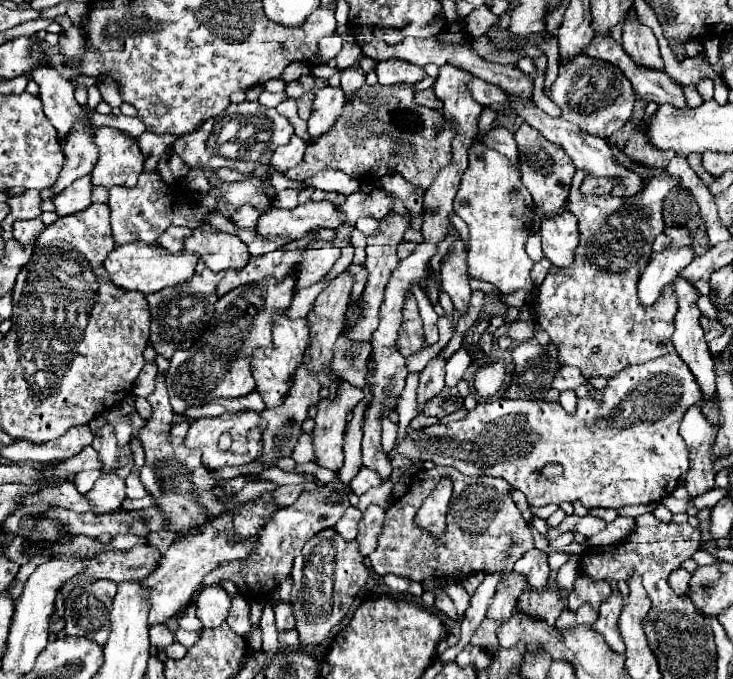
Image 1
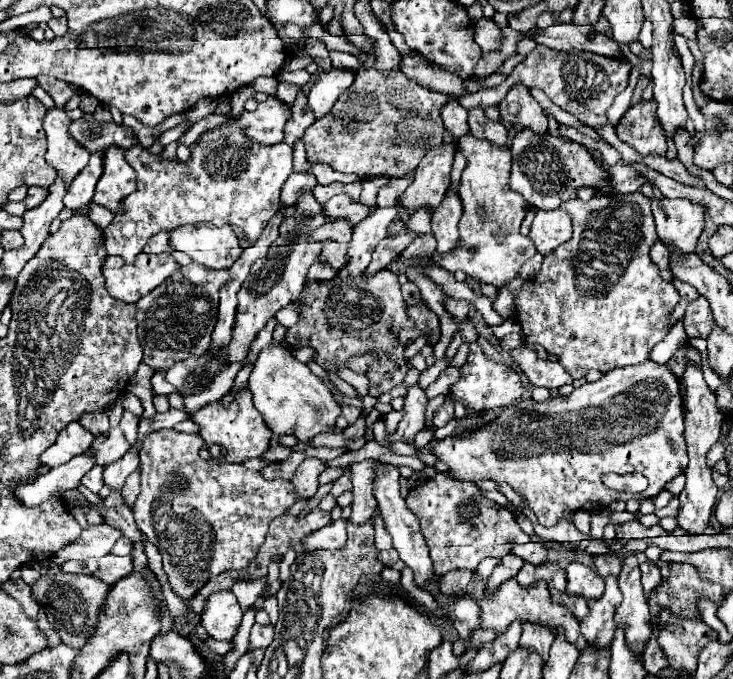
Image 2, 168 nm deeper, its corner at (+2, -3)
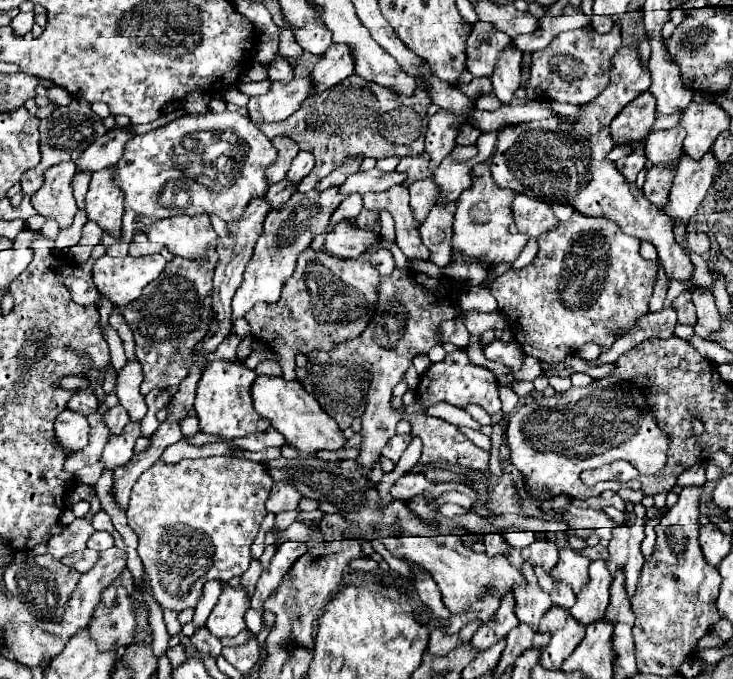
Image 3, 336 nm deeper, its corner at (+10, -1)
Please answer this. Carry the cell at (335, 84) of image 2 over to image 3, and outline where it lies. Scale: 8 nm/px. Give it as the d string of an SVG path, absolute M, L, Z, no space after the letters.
M332 43L332 47L320 57L318 65L310 73L318 91L334 87L354 73L354 55L346 43Z

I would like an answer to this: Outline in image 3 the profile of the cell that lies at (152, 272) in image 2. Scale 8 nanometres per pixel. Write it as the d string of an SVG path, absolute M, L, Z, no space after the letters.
M104 255L94 263L92 277L98 291L110 299L116 307L126 307L140 297L142 289L154 281L164 269L166 259L162 255L130 257L124 259Z

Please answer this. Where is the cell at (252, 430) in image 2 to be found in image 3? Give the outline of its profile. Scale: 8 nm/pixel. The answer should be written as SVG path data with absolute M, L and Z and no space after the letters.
M214 361L208 363L204 369L200 381L198 381L198 391L196 391L196 415L200 419L200 431L212 433L224 439L234 439L234 437L246 437L250 433L262 433L270 429L268 419L260 417L254 407L252 407L252 383L256 379L256 371L248 369L244 363L236 361Z

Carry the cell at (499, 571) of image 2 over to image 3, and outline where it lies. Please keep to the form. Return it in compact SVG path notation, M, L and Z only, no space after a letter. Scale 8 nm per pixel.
M486 533L482 535L482 543L488 555L506 555L508 551L508 543L504 541L502 533Z

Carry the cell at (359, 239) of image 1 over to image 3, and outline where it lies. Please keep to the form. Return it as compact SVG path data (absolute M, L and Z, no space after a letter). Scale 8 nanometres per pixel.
M370 169L370 171L358 171L354 175L350 175L344 185L340 187L340 191L344 195L350 195L350 193L370 193L370 191L386 191L388 187L392 185L400 185L406 181L406 173L398 173L398 171L392 171L392 173L386 173L386 171L380 171L380 169Z

